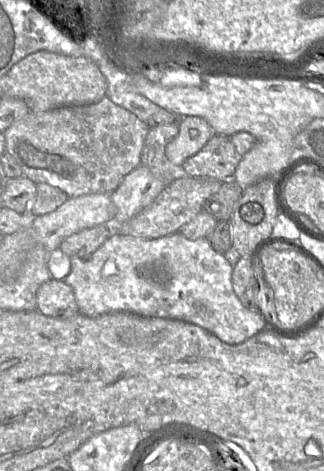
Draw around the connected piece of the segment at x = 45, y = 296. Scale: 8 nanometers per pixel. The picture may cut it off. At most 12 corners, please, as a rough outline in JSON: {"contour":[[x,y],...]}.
{"contour":[[53,278],[39,287],[37,310],[57,319],[80,313],[73,289]]}

